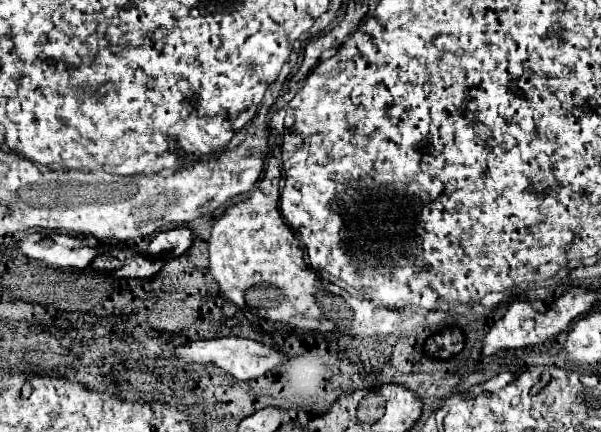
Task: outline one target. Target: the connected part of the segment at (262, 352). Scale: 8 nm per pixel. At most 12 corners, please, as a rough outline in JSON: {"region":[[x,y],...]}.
{"region":[[240,337],[176,347],[176,359],[210,363],[240,381],[284,361],[274,347]]}

